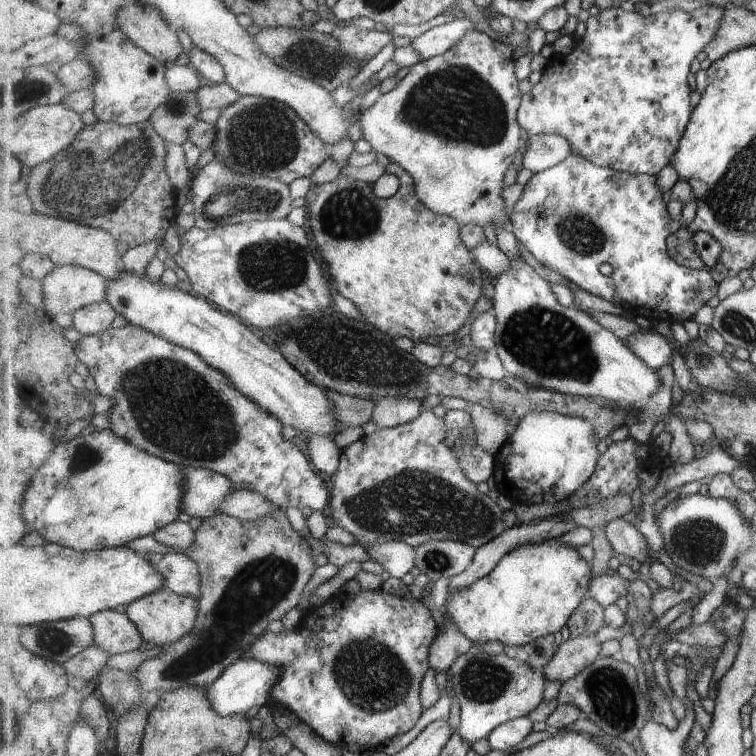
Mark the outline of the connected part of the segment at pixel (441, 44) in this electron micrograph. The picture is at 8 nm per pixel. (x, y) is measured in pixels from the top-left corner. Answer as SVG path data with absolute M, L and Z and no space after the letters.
M468 17L454 18L419 35L411 44L423 56L423 60L427 60L451 50L465 38L470 29L473 29L473 25Z

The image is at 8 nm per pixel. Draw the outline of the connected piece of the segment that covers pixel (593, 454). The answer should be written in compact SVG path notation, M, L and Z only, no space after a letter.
M529 412L497 452L492 480L513 503L556 505L569 500L596 473L600 460L597 430L581 416Z

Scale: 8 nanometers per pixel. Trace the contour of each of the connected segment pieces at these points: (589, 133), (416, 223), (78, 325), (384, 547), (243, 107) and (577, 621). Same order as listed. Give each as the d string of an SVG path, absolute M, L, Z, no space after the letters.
M705 2L703 6L690 12L682 9L671 9L664 13L649 14L645 17L645 14L638 14L635 10L610 8L598 15L589 16L586 20L587 25L583 38L577 40L575 50L568 56L552 56L541 72L540 80L532 86L528 93L522 95L522 103L517 116L521 128L526 130L529 135L558 134L573 146L573 154L579 154L583 158L588 158L592 163L596 163L597 166L609 167L613 168L613 170L631 174L648 174L653 176L659 174L673 160L673 156L675 156L677 148L679 148L679 142L684 137L692 118L694 108L691 106L691 86L689 86L691 64L697 58L697 54L705 51L705 47L715 40L717 32L721 30L721 20L723 20L725 9L723 6L714 6Z
M390 162L387 166L387 171L398 177L400 183L398 191L391 197L375 197L373 183L351 180L351 178L347 178L347 176L338 176L330 183L322 185L313 184L311 190L308 192L307 223L310 225L310 231L312 231L313 237L316 240L319 254L324 259L325 264L327 264L326 270L331 277L332 287L335 292L351 300L367 323L377 326L379 330L383 330L385 334L389 334L393 339L407 336L415 342L422 342L442 335L447 336L447 334L455 334L460 326L469 318L471 310L475 308L475 302L481 298L481 290L483 290L482 266L477 262L477 259L472 254L472 250L469 250L469 248L465 246L463 238L459 236L459 234L461 234L462 224L459 224L455 218L441 216L441 214L429 210L416 195L416 186L413 177L402 166Z
M103 301L76 310L73 318L73 327L82 335L101 334L113 326L117 311L110 302Z
M379 540L373 546L366 546L367 553L386 569L391 577L403 578L417 566L415 547L404 542Z
M240 96L231 106L223 108L217 119L217 142L213 144L215 160L221 160L225 166L229 166L233 172L239 174L271 177L290 185L293 180L309 177L319 166L329 163L327 145L293 110L290 106L283 105L277 100L271 100L263 96Z
M586 597L568 622L571 636L593 635L605 625L605 610L597 600Z

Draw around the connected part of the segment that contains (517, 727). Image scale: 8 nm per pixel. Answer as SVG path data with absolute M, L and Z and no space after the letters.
M523 716L500 724L487 738L490 748L509 750L519 746L533 732L533 723L528 716Z

